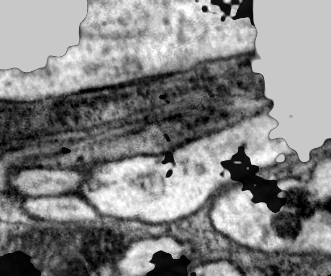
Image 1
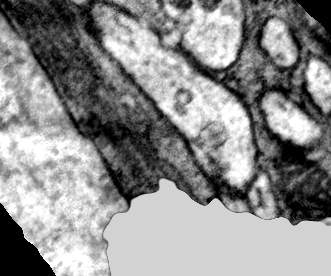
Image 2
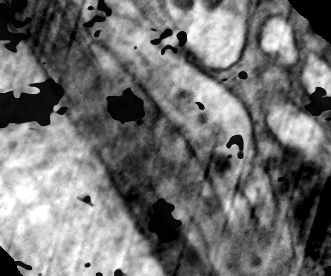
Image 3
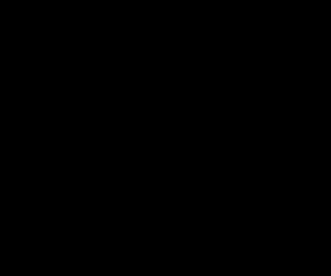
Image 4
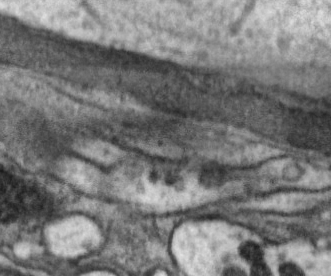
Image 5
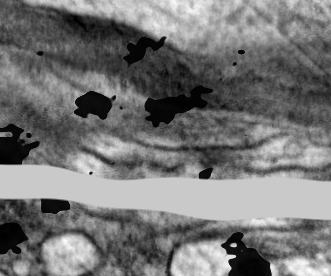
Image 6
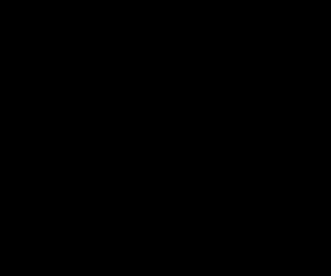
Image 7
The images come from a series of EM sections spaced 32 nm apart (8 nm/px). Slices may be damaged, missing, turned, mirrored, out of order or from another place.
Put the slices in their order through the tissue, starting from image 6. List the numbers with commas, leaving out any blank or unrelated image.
6, 5, 3, 2, 1

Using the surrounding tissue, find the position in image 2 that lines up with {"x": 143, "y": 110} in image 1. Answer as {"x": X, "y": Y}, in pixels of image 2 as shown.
{"x": 147, "y": 169}

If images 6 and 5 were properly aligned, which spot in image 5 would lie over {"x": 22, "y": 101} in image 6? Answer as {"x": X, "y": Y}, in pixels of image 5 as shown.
{"x": 22, "y": 114}

